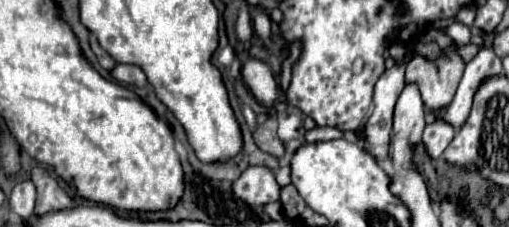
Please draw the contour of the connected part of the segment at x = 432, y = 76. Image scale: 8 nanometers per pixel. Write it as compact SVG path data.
M455 48L445 50L447 56L429 62L421 56L415 56L407 64L407 74L405 82L411 84L415 82L419 86L423 104L429 110L441 110L447 108L457 92L459 80L463 76L463 60L455 52Z

